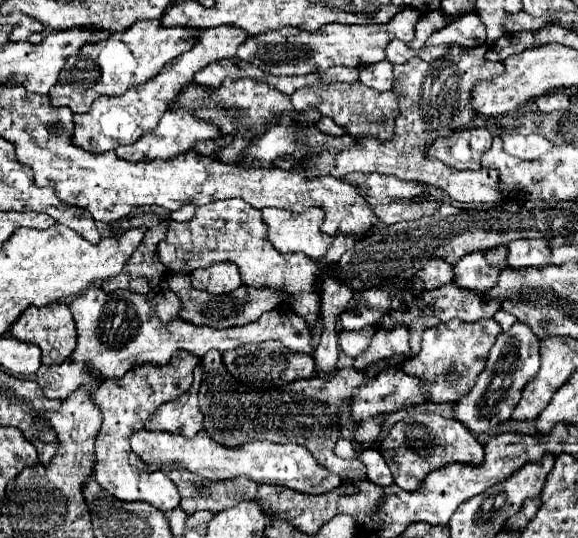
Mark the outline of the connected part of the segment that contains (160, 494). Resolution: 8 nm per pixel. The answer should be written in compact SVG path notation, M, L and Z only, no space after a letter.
M178 351L172 361L164 367L138 367L130 373L126 373L122 379L104 379L104 383L94 393L96 405L100 405L104 421L102 431L96 439L96 463L94 463L94 475L98 485L102 485L110 495L122 501L144 501L154 505L158 511L166 513L178 507L178 489L166 475L162 473L148 473L146 475L146 463L138 459L138 455L130 449L130 435L134 431L144 429L144 421L166 401L178 399L182 393L186 393L192 385L192 373L194 367L200 363L198 357L190 355L188 351Z

